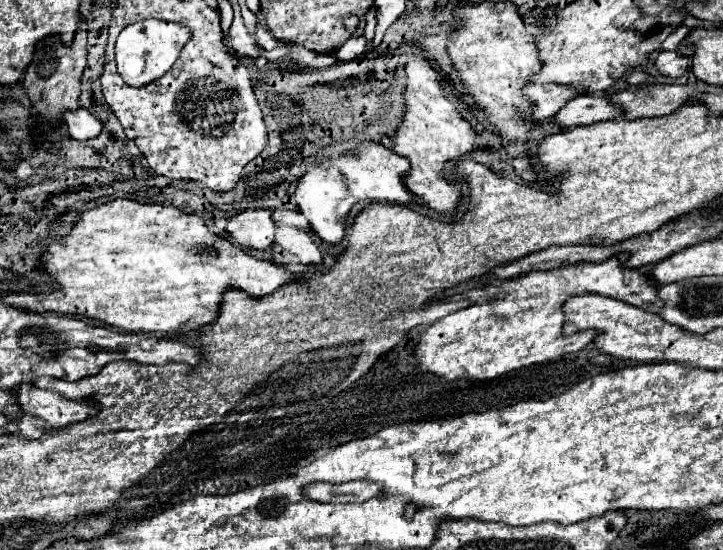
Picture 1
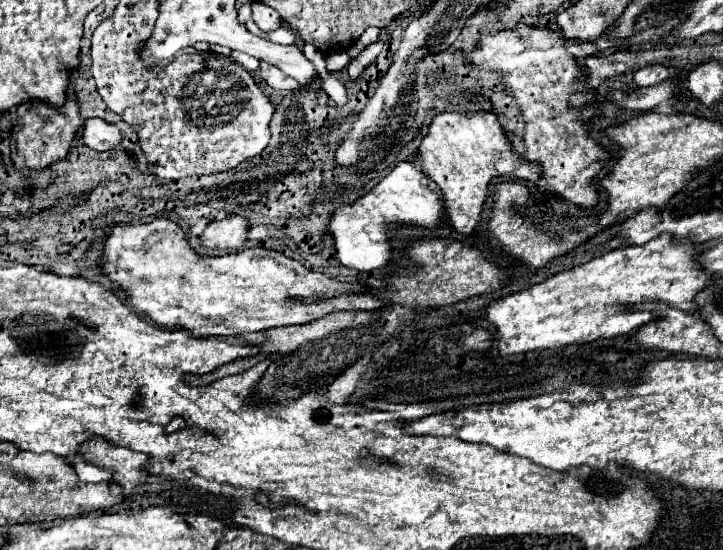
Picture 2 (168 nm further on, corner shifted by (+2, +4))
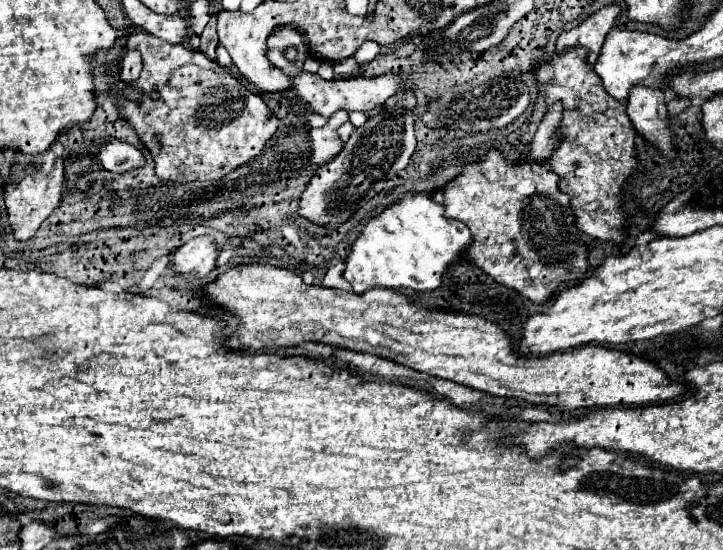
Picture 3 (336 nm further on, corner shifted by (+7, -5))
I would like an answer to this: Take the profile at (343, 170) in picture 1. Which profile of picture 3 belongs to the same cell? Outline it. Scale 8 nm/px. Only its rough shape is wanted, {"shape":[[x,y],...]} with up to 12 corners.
{"shape":[[428,194],[370,218],[344,260],[356,294],[436,290],[470,244]]}

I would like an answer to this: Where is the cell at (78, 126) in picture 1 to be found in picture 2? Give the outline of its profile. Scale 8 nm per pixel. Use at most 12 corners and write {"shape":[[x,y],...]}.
{"shape":[[103,119],[83,125],[83,143],[111,151],[123,141],[117,125]]}

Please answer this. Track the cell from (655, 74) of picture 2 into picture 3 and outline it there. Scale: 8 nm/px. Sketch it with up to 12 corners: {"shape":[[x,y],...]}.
{"shape":[[636,86],[626,112],[644,138],[674,156],[664,92]]}

